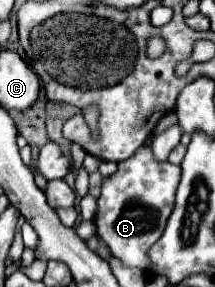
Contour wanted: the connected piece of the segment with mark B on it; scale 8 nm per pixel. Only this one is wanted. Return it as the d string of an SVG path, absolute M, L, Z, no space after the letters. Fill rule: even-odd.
M141 145L137 149L137 153L133 153L133 157L119 163L117 173L111 175L107 181L103 181L103 191L101 191L101 197L97 199L97 213L95 213L97 237L105 241L111 255L121 257L121 261L125 261L125 265L129 265L129 267L139 267L139 269L149 271L151 261L149 261L147 253L149 253L151 245L165 231L167 219L175 205L175 191L177 191L179 179L181 179L181 167L173 165L169 161L157 161L153 157L153 151L149 145Z

